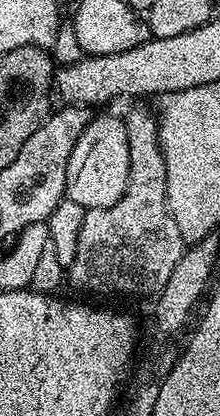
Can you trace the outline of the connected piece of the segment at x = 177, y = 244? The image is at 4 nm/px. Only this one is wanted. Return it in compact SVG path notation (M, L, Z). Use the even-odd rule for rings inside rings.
M133 110L129 115L124 115L123 121L127 128L127 136L129 137L129 179L127 180L127 188L123 192L123 196L115 204L111 204L111 208L103 208L102 210L87 210L83 216L83 224L79 228L79 240L75 244L75 252L73 253L73 263L67 267L67 282L74 286L77 290L86 290L89 294L150 294L156 296L167 284L167 279L171 277L171 271L175 269L175 264L179 264L182 254L187 249L187 244L179 236L179 227L175 225L175 220L169 211L167 204L167 180L165 179L165 161L161 155L161 139L159 137L159 122L149 110Z

